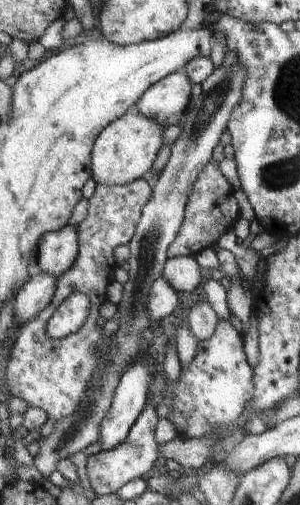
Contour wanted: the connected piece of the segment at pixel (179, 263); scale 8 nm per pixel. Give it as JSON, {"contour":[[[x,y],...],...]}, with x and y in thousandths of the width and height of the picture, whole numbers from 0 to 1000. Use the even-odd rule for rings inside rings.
{"contour":[[[593,507],[557,513],[537,547],[553,552],[583,578],[637,578],[663,564],[670,552],[663,525],[643,507]]]}

